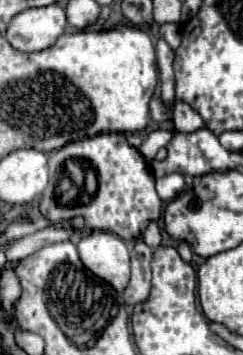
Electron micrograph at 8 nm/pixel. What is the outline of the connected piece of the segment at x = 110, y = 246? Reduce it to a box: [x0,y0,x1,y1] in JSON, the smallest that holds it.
[77,232,129,292]

